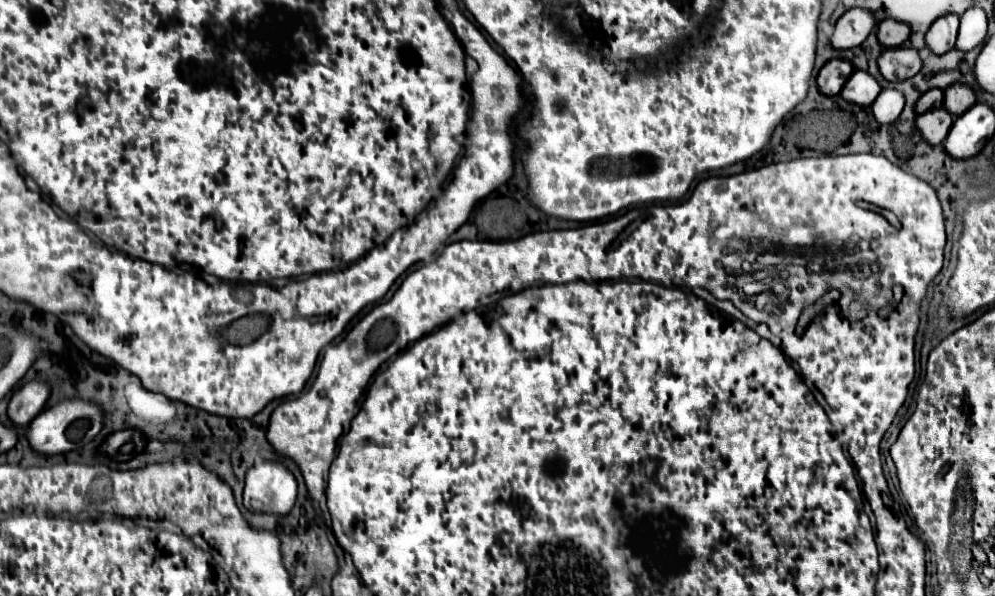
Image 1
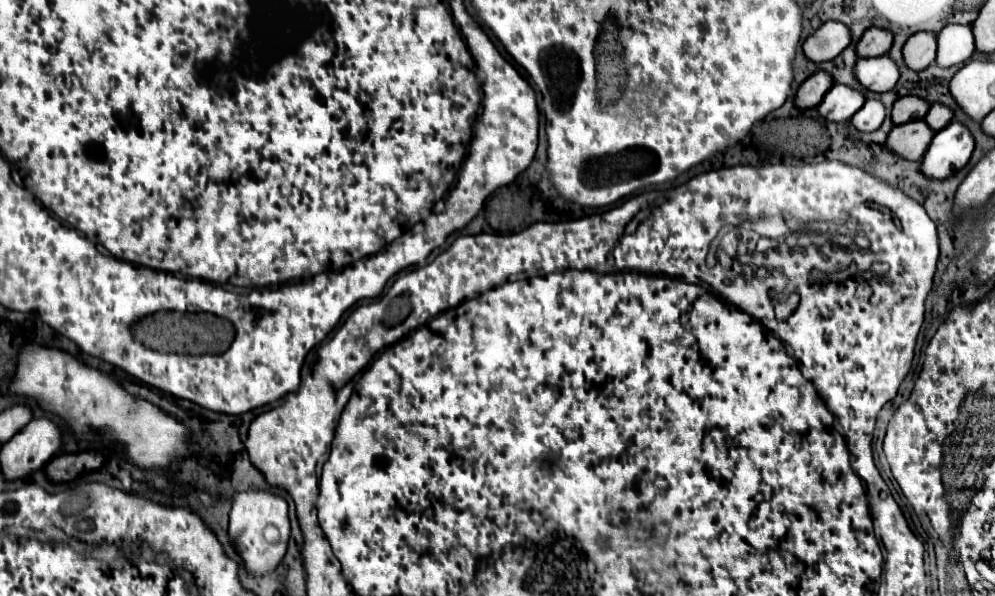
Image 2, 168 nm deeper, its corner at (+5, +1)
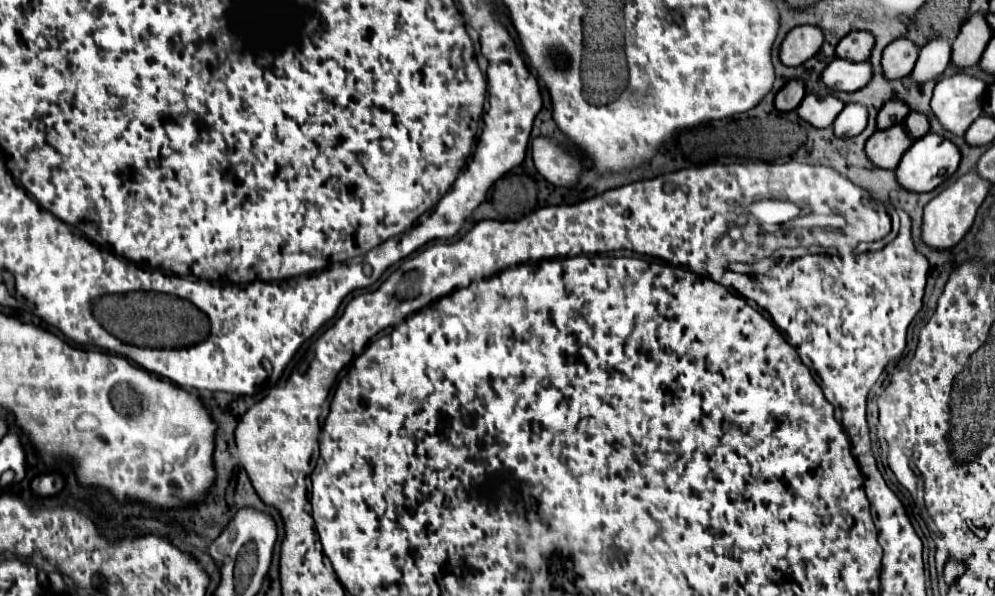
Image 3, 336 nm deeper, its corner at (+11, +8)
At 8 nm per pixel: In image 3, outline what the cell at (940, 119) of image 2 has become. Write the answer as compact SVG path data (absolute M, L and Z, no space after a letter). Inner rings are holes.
M910 112L904 120L904 130L910 134L912 140L918 140L922 138L924 134L928 134L930 130L930 124L928 124L928 118L924 114L918 114L918 112Z

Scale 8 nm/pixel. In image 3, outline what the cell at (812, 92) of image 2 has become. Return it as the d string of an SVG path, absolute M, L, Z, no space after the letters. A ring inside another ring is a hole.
M788 82L774 98L774 106L776 110L780 112L790 112L790 110L796 110L798 104L802 102L804 98L804 84L802 82Z

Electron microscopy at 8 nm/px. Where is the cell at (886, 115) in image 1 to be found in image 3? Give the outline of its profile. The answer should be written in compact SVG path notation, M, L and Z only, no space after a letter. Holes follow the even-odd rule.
M846 104L844 110L836 116L832 130L834 136L838 138L852 138L866 128L866 122L868 122L868 112L862 104Z

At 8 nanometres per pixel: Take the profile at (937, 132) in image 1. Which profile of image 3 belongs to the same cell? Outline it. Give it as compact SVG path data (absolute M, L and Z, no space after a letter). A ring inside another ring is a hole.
M896 124L888 130L878 130L874 132L864 150L866 156L870 158L870 162L874 162L874 166L878 168L886 168L886 170L894 170L900 162L900 158L904 156L904 152L910 148L912 140L906 134L902 124Z

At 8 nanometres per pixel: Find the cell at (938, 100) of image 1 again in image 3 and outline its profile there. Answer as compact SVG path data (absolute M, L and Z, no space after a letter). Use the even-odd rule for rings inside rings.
M890 100L882 106L882 110L878 112L878 118L876 118L876 128L878 130L886 130L890 126L896 126L896 124L902 124L904 118L908 116L908 106L900 100Z

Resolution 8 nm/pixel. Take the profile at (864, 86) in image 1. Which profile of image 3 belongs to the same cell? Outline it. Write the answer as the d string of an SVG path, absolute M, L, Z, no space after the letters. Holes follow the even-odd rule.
M806 94L800 106L796 108L796 112L802 120L812 124L814 128L828 128L832 126L836 116L842 112L842 108L844 104L838 98L834 98L832 94L824 98L818 98L816 94Z

